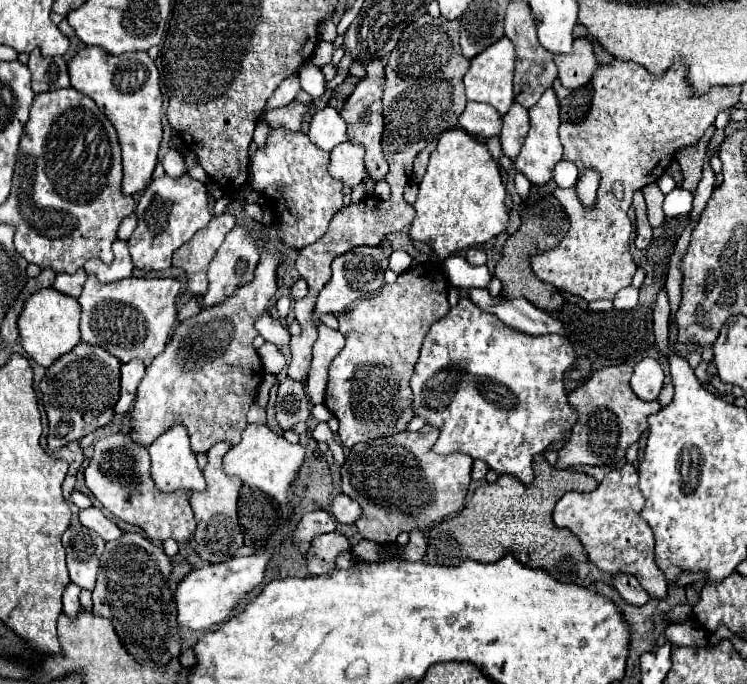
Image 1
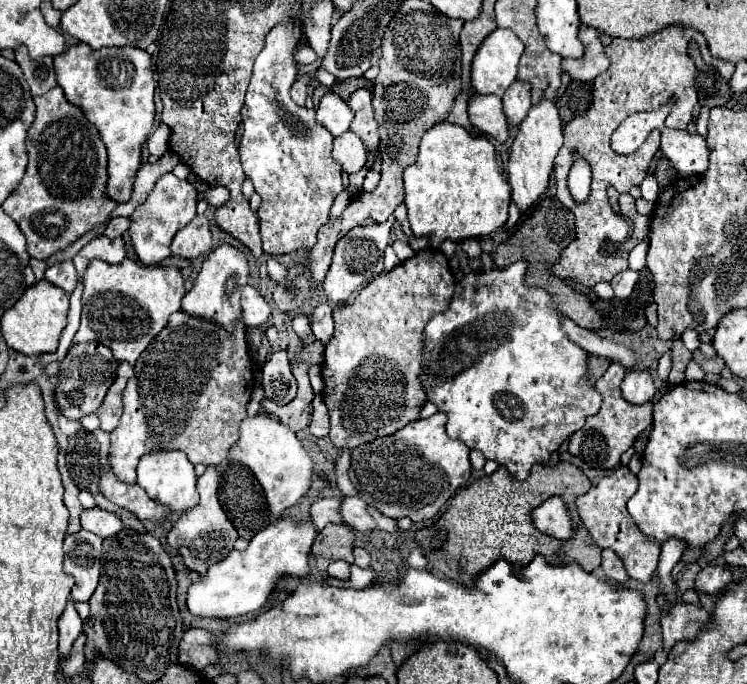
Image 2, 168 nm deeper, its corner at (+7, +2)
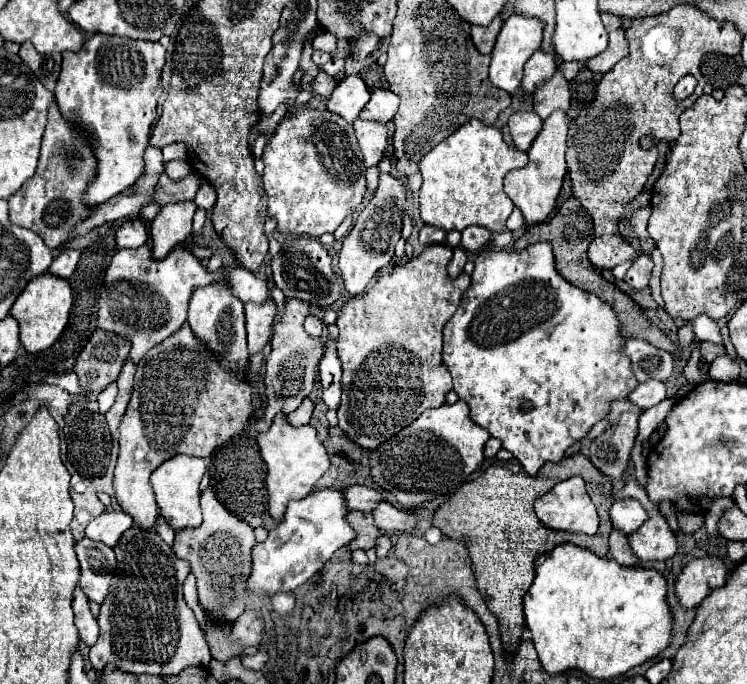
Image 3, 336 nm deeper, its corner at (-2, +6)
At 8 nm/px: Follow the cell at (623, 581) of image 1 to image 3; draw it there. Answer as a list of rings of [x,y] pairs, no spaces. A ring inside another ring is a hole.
[[[613,531],[609,535],[609,553],[623,567],[635,567],[639,563],[639,559],[635,557],[635,553],[627,543],[627,535],[621,531]]]

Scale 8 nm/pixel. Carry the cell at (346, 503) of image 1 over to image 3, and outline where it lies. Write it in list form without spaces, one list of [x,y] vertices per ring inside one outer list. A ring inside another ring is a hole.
[[[379,503],[373,513],[375,527],[381,531],[411,531],[415,527],[415,515],[403,509],[393,507],[391,503]]]

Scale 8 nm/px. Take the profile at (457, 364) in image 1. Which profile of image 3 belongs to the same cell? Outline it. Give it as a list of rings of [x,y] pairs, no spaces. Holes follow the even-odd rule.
[[[535,243],[523,251],[497,251],[497,249],[481,251],[475,259],[475,271],[471,273],[471,287],[463,293],[455,315],[443,327],[443,363],[447,365],[453,377],[453,391],[461,401],[467,401],[473,423],[487,429],[491,437],[497,437],[503,443],[503,449],[513,453],[513,457],[519,459],[519,463],[529,475],[535,475],[547,461],[559,463],[565,451],[575,441],[581,441],[585,433],[607,415],[609,405],[613,401],[625,399],[639,385],[631,371],[629,359],[621,355],[621,347],[623,347],[623,337],[619,335],[619,321],[613,309],[607,303],[599,301],[595,295],[573,287],[555,271],[549,243]]]

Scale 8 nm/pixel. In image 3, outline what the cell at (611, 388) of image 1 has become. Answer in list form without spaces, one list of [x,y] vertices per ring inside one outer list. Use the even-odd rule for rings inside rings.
[[[627,399],[611,403],[609,415],[605,415],[607,429],[589,445],[591,463],[605,475],[613,479],[621,479],[625,475],[641,413],[643,409]]]

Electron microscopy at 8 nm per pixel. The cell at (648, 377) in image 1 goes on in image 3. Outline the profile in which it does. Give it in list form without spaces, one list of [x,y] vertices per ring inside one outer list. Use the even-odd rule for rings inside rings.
[[[653,379],[647,383],[641,383],[635,391],[629,393],[629,401],[641,409],[649,409],[649,407],[657,405],[659,401],[663,401],[665,397],[667,397],[665,385],[661,381],[653,381]]]

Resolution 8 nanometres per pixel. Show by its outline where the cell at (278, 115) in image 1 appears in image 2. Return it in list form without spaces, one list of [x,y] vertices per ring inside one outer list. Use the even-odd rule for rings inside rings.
[[[310,71],[308,75],[296,79],[296,83],[292,85],[290,95],[292,95],[292,99],[294,99],[298,105],[304,105],[306,97],[308,97],[308,83],[310,83],[312,79],[316,79],[316,73],[318,73],[318,71]]]

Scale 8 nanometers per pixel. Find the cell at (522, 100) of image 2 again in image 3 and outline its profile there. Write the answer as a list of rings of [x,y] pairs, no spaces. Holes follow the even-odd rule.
[[[535,51],[531,59],[525,63],[523,79],[521,79],[521,91],[525,95],[531,95],[539,85],[543,85],[551,75],[555,73],[555,59],[549,53]]]

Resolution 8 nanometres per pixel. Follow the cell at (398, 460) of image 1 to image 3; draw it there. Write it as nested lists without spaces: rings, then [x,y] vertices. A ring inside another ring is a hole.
[[[463,401],[427,409],[399,435],[371,451],[371,481],[381,489],[391,491],[393,501],[401,509],[415,511],[423,503],[451,495],[457,487],[461,487],[469,475],[481,467],[483,445],[487,439],[487,429],[469,419],[469,407]]]

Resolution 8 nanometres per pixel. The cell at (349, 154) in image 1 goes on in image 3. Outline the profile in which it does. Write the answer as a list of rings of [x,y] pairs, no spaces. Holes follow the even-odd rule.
[[[355,119],[353,127],[355,127],[357,143],[361,147],[363,165],[367,169],[375,167],[381,161],[383,151],[387,147],[389,127],[383,123],[377,123],[377,121],[361,121],[361,119]]]

